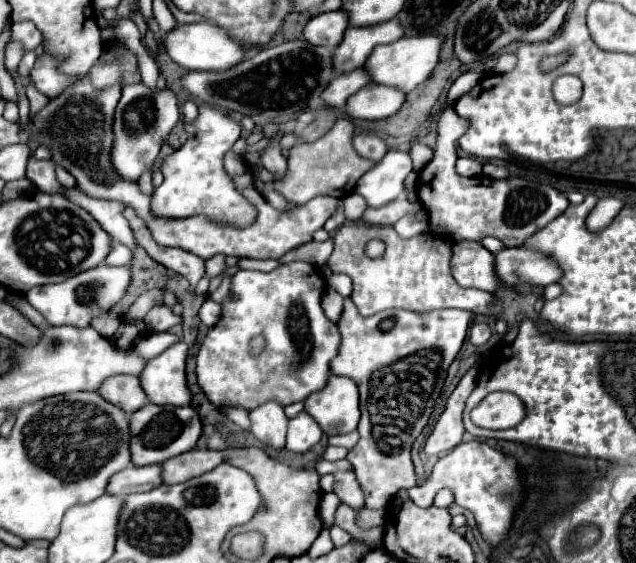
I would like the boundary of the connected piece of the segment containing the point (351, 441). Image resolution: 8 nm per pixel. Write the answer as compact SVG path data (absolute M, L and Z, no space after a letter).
M350 432L350 434L344 434L344 436L330 436L330 444L332 446L344 446L348 450L352 450L358 442L358 432Z

